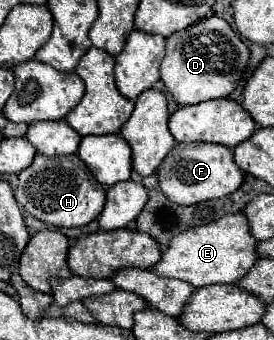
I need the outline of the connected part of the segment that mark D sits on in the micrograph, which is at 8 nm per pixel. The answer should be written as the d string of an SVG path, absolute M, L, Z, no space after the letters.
M211 16L167 38L167 52L161 62L161 80L179 106L199 104L213 98L227 98L241 80L247 62L249 48L223 18Z

